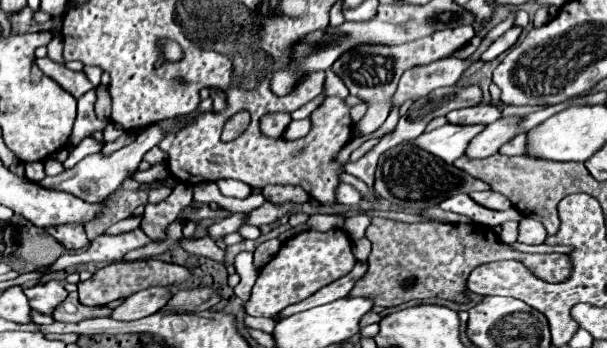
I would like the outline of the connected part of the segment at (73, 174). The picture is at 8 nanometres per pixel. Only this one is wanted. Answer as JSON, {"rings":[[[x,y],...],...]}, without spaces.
{"rings":[[[152,124],[146,132],[142,132],[132,144],[112,152],[112,154],[92,154],[92,156],[86,156],[84,160],[80,160],[74,168],[70,170],[64,170],[62,174],[58,176],[46,176],[44,180],[40,180],[38,184],[42,188],[52,188],[52,190],[64,190],[64,192],[70,192],[74,196],[80,196],[82,200],[88,200],[88,202],[96,202],[96,200],[104,200],[108,198],[108,194],[112,194],[114,190],[118,190],[122,186],[124,180],[132,180],[132,176],[138,172],[138,164],[142,162],[144,154],[154,148],[160,140],[162,140],[164,132],[160,130],[158,124]]]}

